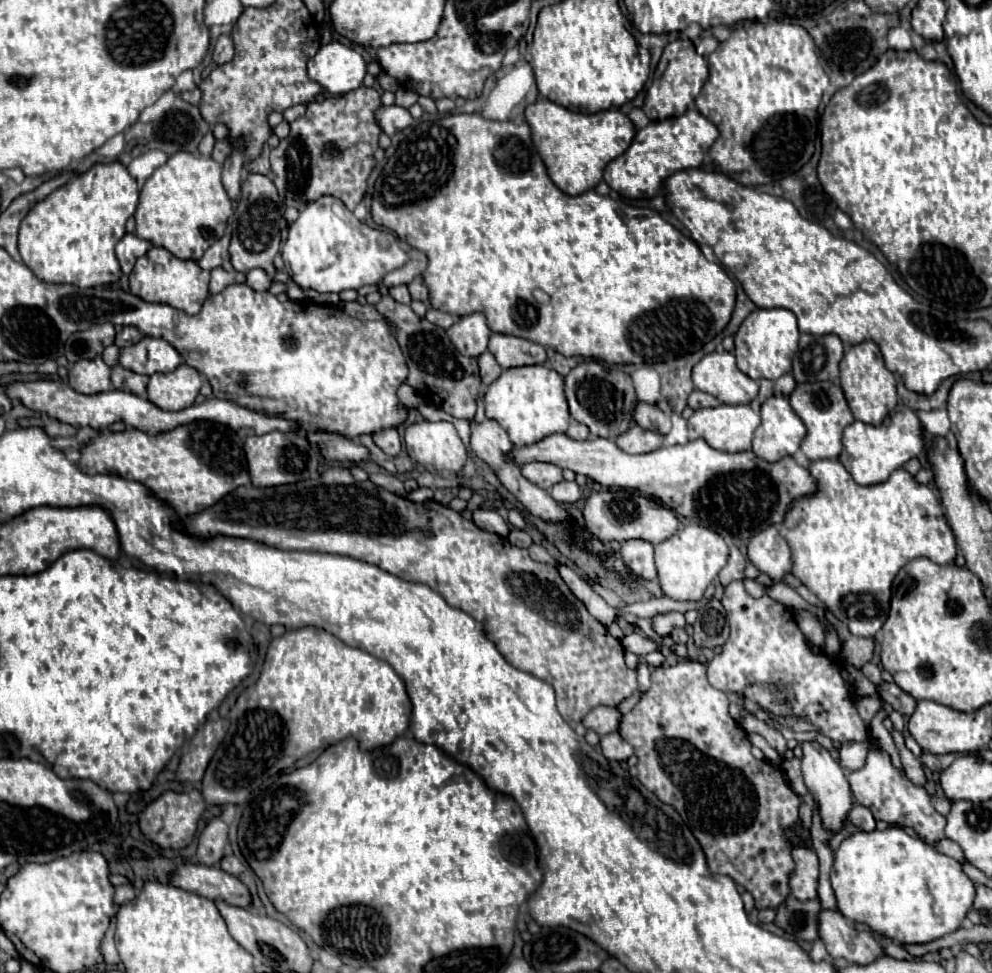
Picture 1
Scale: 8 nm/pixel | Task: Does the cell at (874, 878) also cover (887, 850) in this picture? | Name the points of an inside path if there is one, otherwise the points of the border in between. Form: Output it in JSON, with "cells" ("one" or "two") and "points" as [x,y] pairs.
{"cells":"one","points":[[873,875]]}

